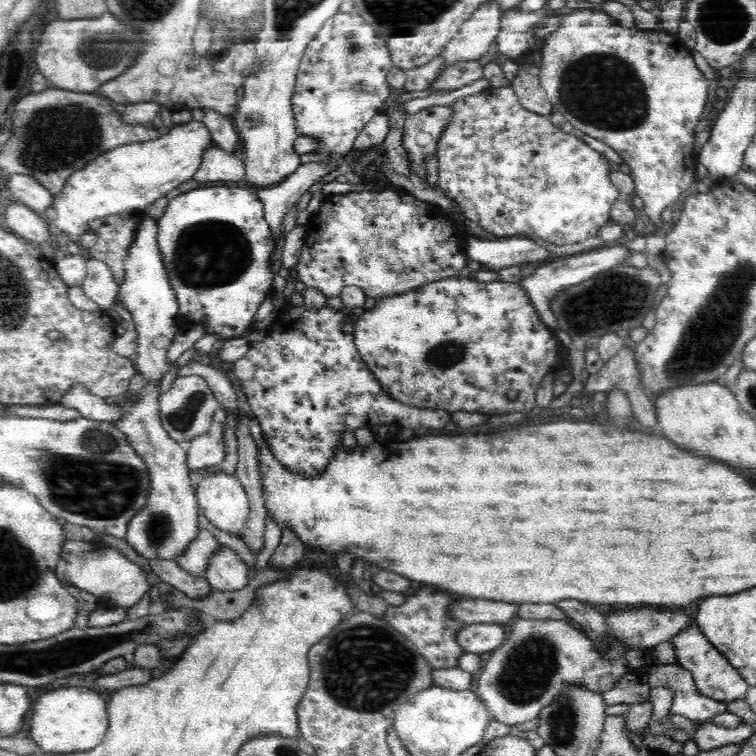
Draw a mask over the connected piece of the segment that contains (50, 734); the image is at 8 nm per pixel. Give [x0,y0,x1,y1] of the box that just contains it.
[29,687,109,752]

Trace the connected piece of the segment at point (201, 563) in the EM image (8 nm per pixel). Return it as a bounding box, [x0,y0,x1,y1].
[176,529,221,578]

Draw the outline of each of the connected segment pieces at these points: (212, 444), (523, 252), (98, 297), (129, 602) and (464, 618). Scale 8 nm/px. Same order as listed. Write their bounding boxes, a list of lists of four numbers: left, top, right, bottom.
[[187,404,228,472],[463,237,550,272],[81,257,119,311],[55,541,150,609],[448,600,520,625]]

